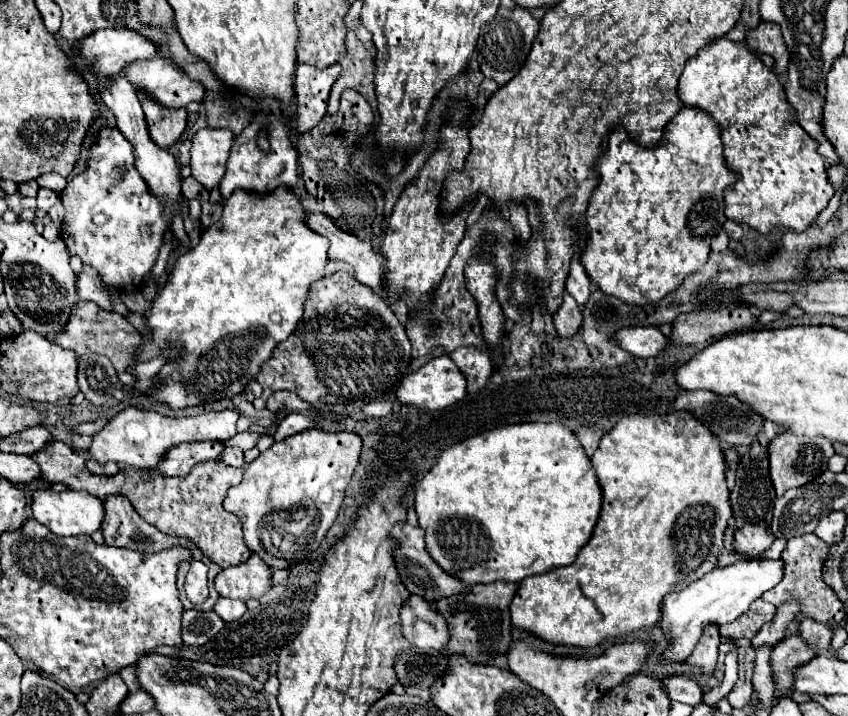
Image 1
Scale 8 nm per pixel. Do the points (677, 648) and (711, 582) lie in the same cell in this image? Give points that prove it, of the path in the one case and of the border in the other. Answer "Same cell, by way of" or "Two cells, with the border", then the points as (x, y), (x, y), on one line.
Same cell, by way of (680, 649), (710, 594)

